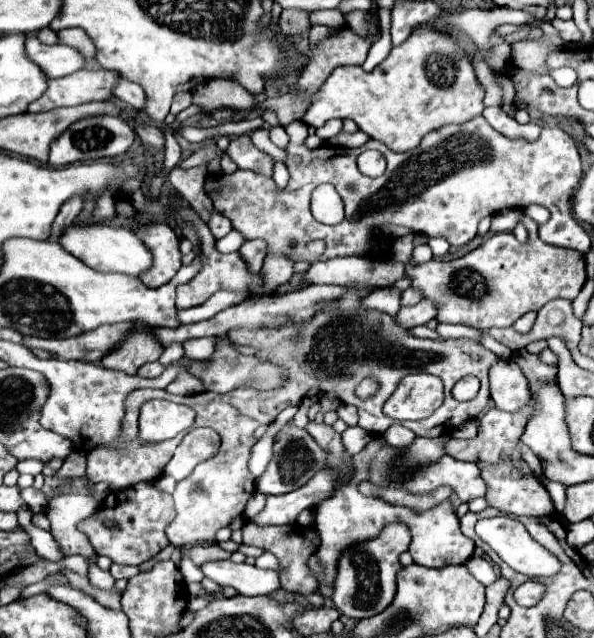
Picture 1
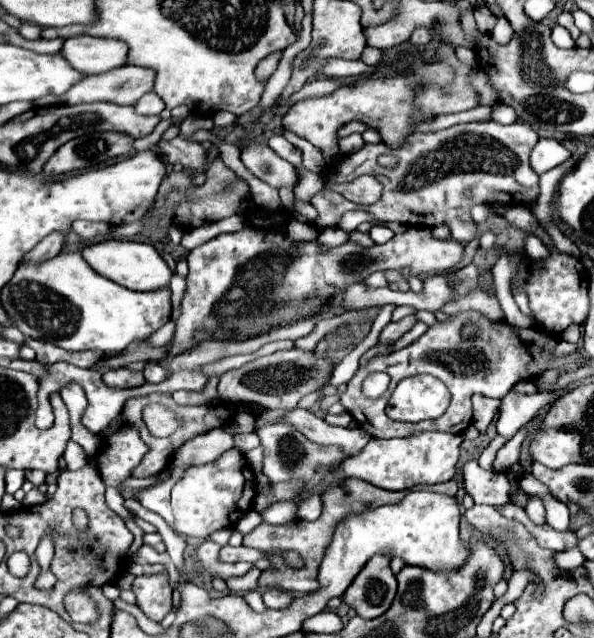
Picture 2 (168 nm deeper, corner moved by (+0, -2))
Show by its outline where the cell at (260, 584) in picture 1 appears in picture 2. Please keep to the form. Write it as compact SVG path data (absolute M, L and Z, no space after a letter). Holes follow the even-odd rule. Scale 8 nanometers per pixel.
M270 589L270 591L264 591L264 593L262 593L262 599L264 599L264 605L266 605L266 607L270 607L270 609L280 609L280 607L288 607L292 595L286 593L286 591Z

